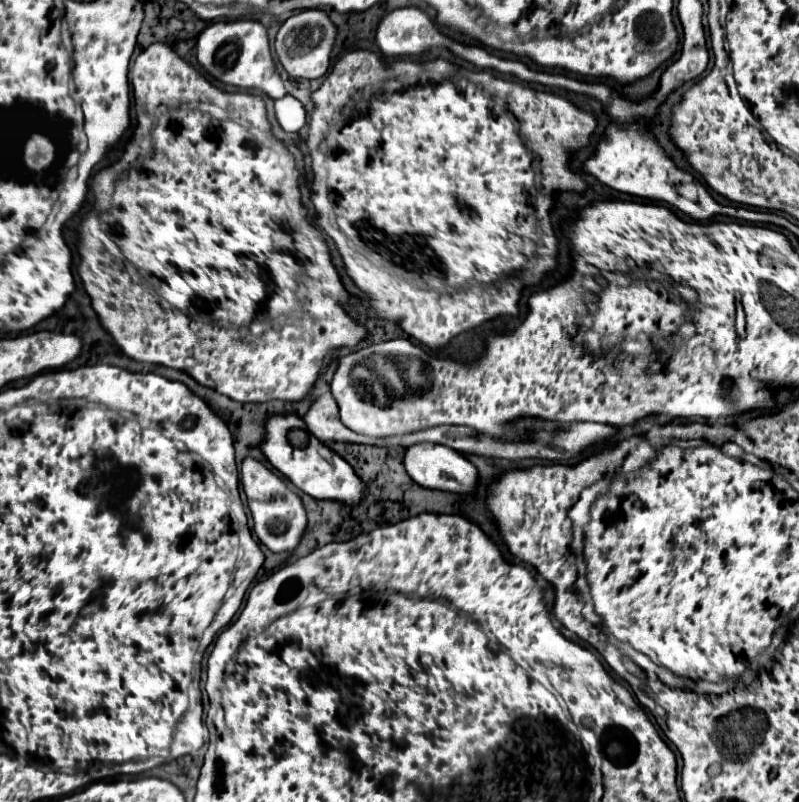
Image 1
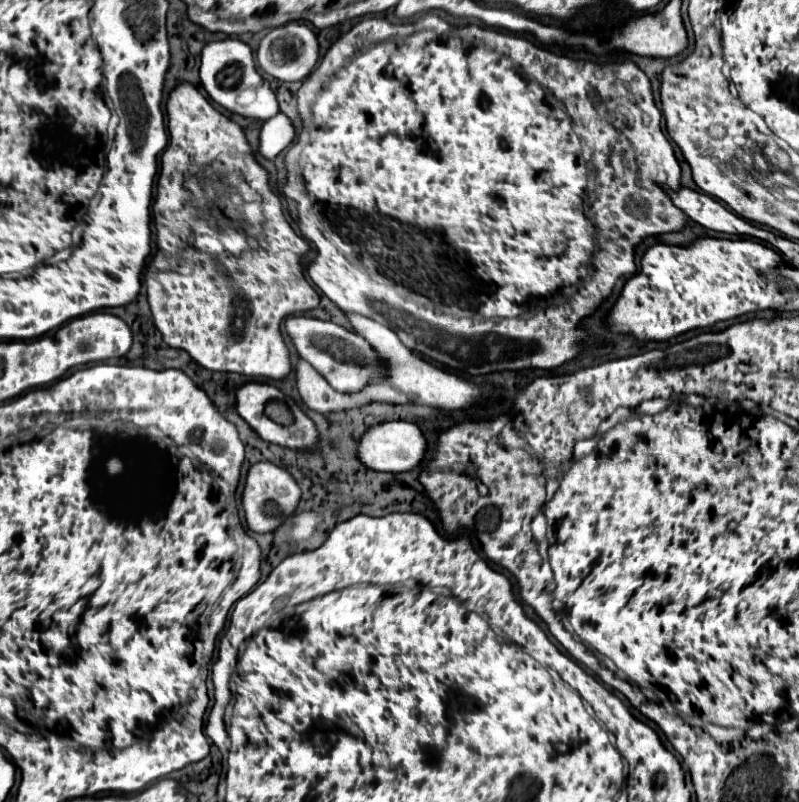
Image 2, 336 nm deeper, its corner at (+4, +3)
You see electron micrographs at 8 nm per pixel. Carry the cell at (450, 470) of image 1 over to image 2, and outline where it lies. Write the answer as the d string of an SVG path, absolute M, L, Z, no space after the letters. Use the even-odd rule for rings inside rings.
M396 420L396 422L382 422L380 426L372 426L372 430L368 430L364 438L360 438L358 454L360 454L360 462L364 462L364 466L368 466L370 470L398 474L416 468L424 458L424 450L426 450L426 440L420 428L412 422Z

